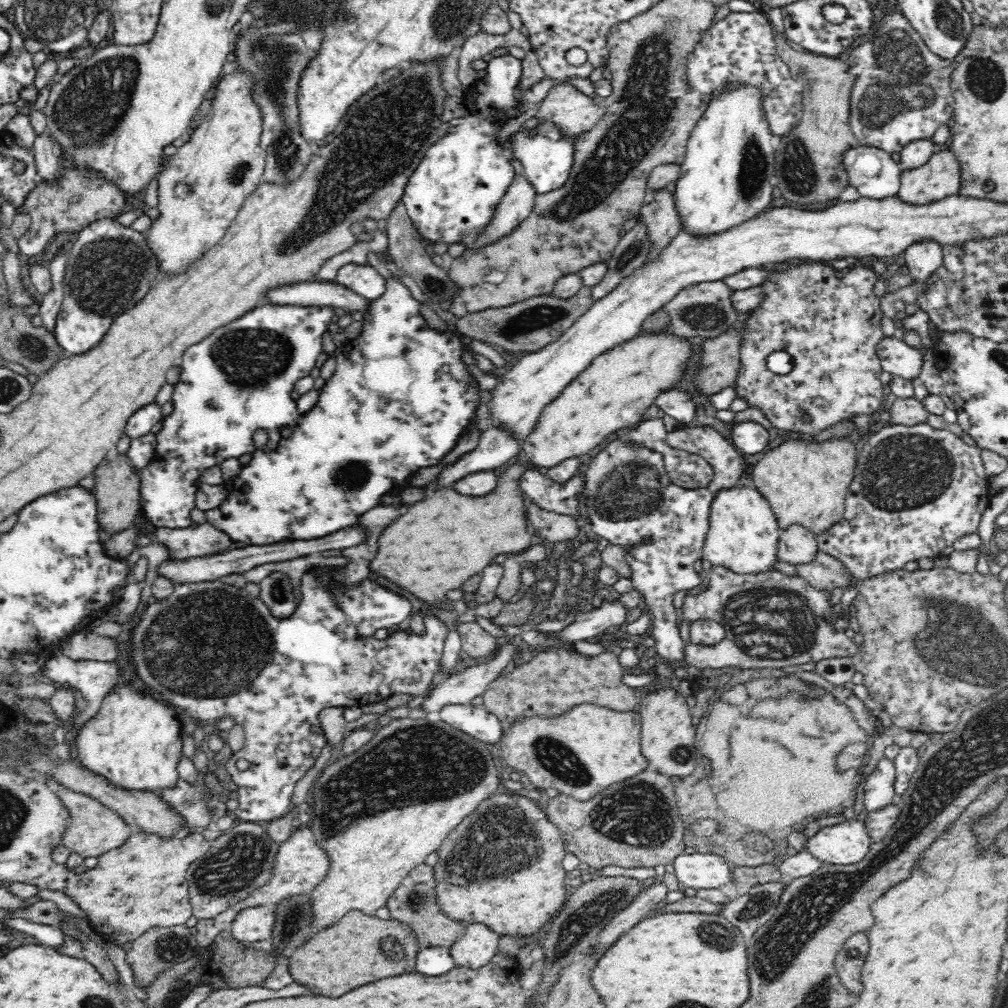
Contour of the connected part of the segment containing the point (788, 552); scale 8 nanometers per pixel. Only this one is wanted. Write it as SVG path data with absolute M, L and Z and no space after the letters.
M792 526L783 530L776 548L778 560L790 564L806 564L816 558L819 551L815 535L802 526Z

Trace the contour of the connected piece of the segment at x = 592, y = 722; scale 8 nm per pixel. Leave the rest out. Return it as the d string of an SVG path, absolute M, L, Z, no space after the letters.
M578 704L554 718L516 718L499 743L502 748L501 758L506 762L508 770L526 774L537 789L543 791L546 788L556 788L558 792L579 801L590 800L613 784L632 778L634 774L640 774L649 768L648 761L640 750L641 720L636 711L620 712L594 704Z

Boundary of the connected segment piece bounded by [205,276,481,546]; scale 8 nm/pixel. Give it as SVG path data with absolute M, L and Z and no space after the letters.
M392 276L385 280L385 291L382 296L370 301L368 310L364 312L363 324L360 336L348 344L348 350L342 350L338 345L334 351L336 357L336 372L334 376L326 382L326 386L320 392L320 402L310 414L306 412L298 422L292 426L292 436L283 438L274 450L256 449L253 458L243 465L242 471L236 478L230 478L223 484L228 493L226 500L218 508L213 508L205 512L207 522L212 527L224 532L236 544L243 542L244 545L264 546L266 544L276 544L276 542L296 541L324 538L334 534L346 526L352 526L358 522L358 516L368 512L370 508L380 504L380 498L384 494L398 494L398 490L408 484L412 472L416 472L420 466L437 466L443 462L446 454L450 452L461 438L461 434L468 428L471 420L474 419L477 406L480 400L480 388L472 375L468 373L467 363L462 361L462 354L467 349L464 340L460 341L460 334L454 335L449 329L446 333L440 333L436 329L431 329L420 315L420 303L412 297L412 293L397 277Z

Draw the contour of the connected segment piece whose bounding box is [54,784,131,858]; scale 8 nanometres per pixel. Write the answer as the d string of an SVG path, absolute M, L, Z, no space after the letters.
M61 784L55 788L54 792L62 799L62 805L70 811L70 824L66 826L62 834L62 843L71 852L76 851L80 856L99 857L104 852L112 848L120 848L128 838L130 838L130 825L111 808L104 806L90 795L74 792Z

